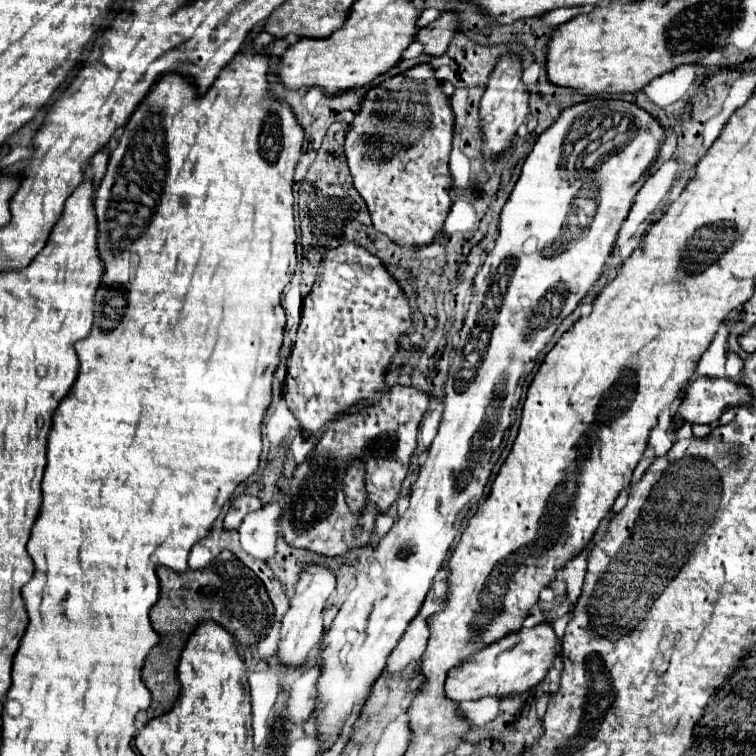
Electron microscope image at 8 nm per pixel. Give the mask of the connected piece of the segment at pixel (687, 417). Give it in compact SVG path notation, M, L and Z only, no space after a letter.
M698 378L688 384L684 400L676 410L674 422L712 424L728 408L736 408L750 400L750 390L732 380Z

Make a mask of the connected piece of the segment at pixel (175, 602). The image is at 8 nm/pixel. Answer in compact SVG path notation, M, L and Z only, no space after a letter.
M228 550L220 552L218 558L212 560L204 570L174 572L160 566L156 574L160 580L160 598L150 610L150 622L158 632L160 642L148 652L142 668L142 680L152 692L150 708L140 714L142 722L148 722L174 706L180 694L180 684L176 678L178 658L182 646L186 644L190 632L196 628L198 622L214 620L222 624L236 636L242 646L252 646L254 642L258 642L262 636L268 634L270 624L274 622L274 606L266 594L264 584Z

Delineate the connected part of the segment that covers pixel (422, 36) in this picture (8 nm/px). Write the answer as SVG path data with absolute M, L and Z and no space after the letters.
M442 12L434 22L430 22L426 28L416 32L416 42L424 44L424 54L428 56L442 56L454 36L456 30L456 14Z

